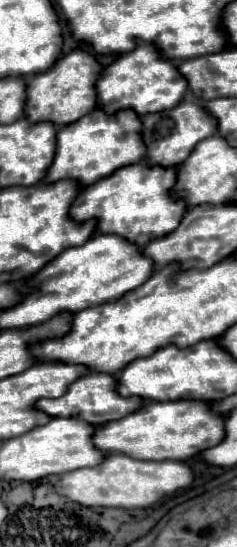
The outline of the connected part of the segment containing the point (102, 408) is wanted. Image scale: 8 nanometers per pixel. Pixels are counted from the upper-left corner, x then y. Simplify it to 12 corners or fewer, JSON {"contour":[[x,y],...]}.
{"contour":[[88,373],[66,395],[42,399],[52,417],[100,427],[140,409],[142,397],[122,397],[116,377]]}

